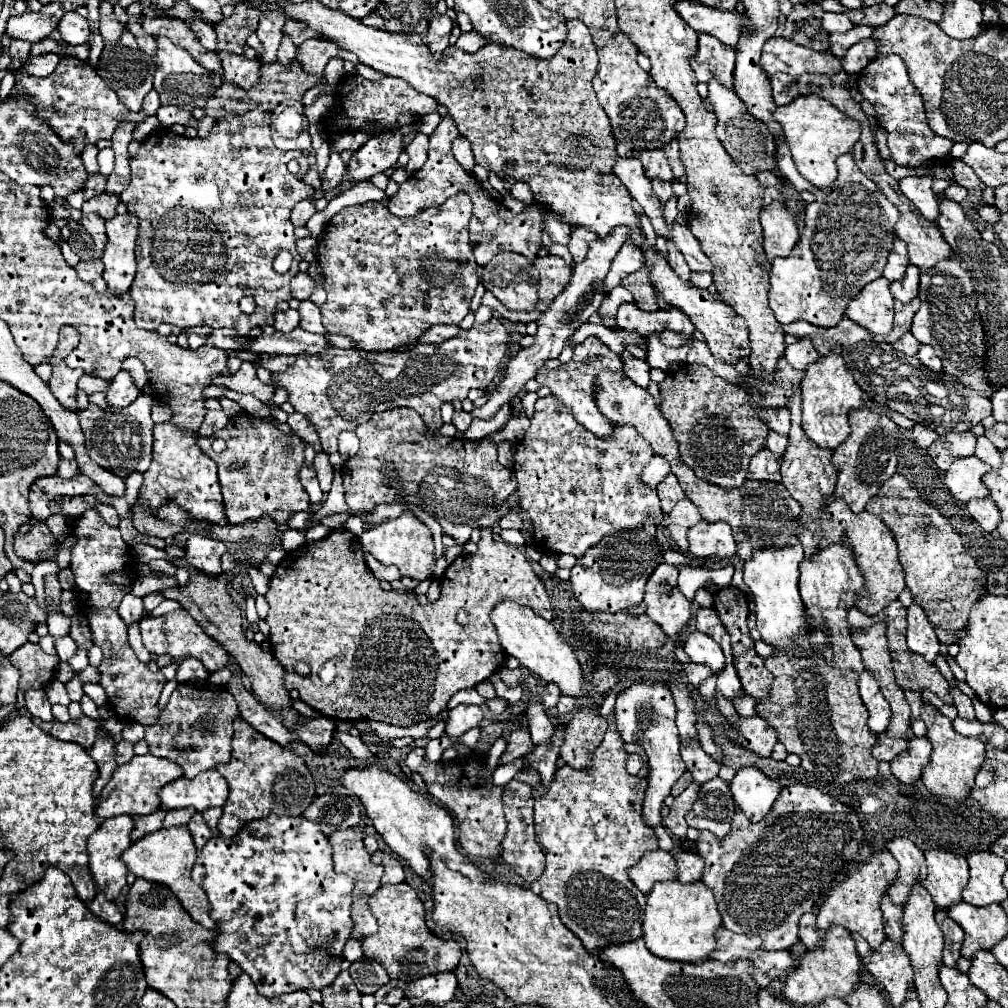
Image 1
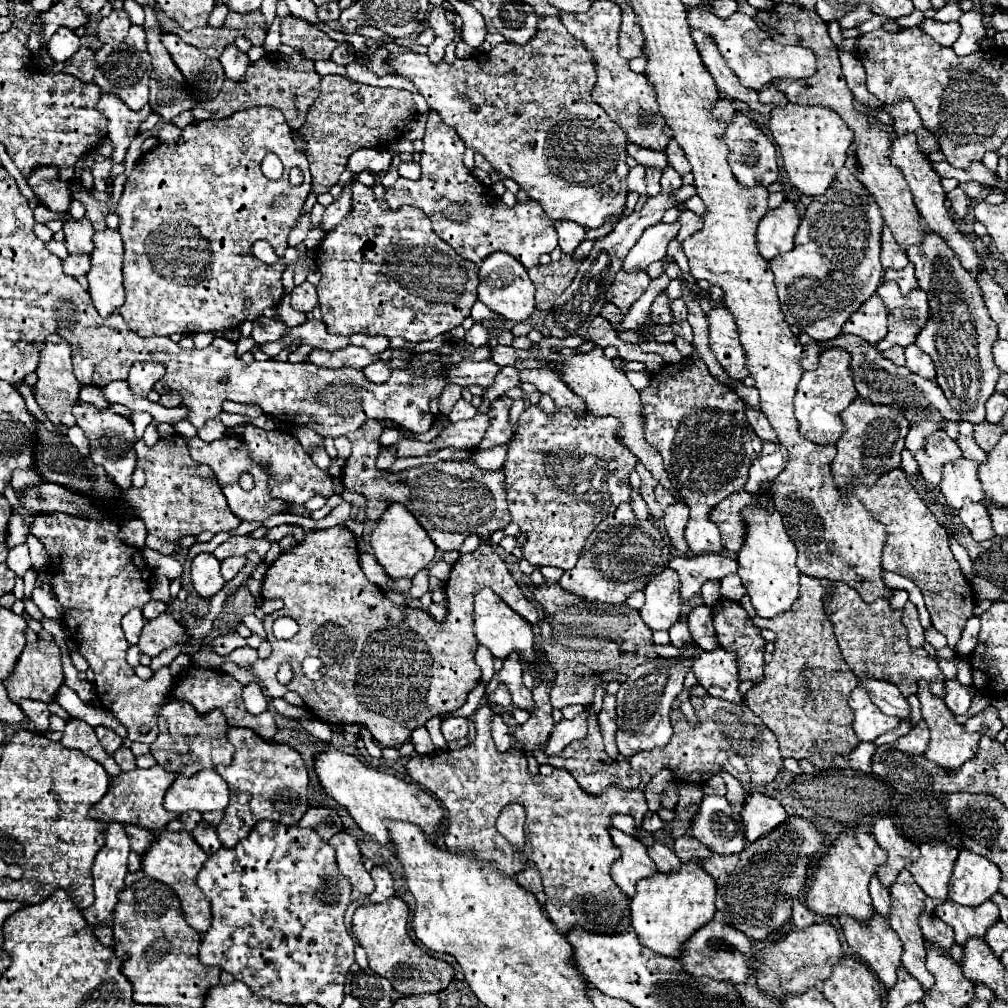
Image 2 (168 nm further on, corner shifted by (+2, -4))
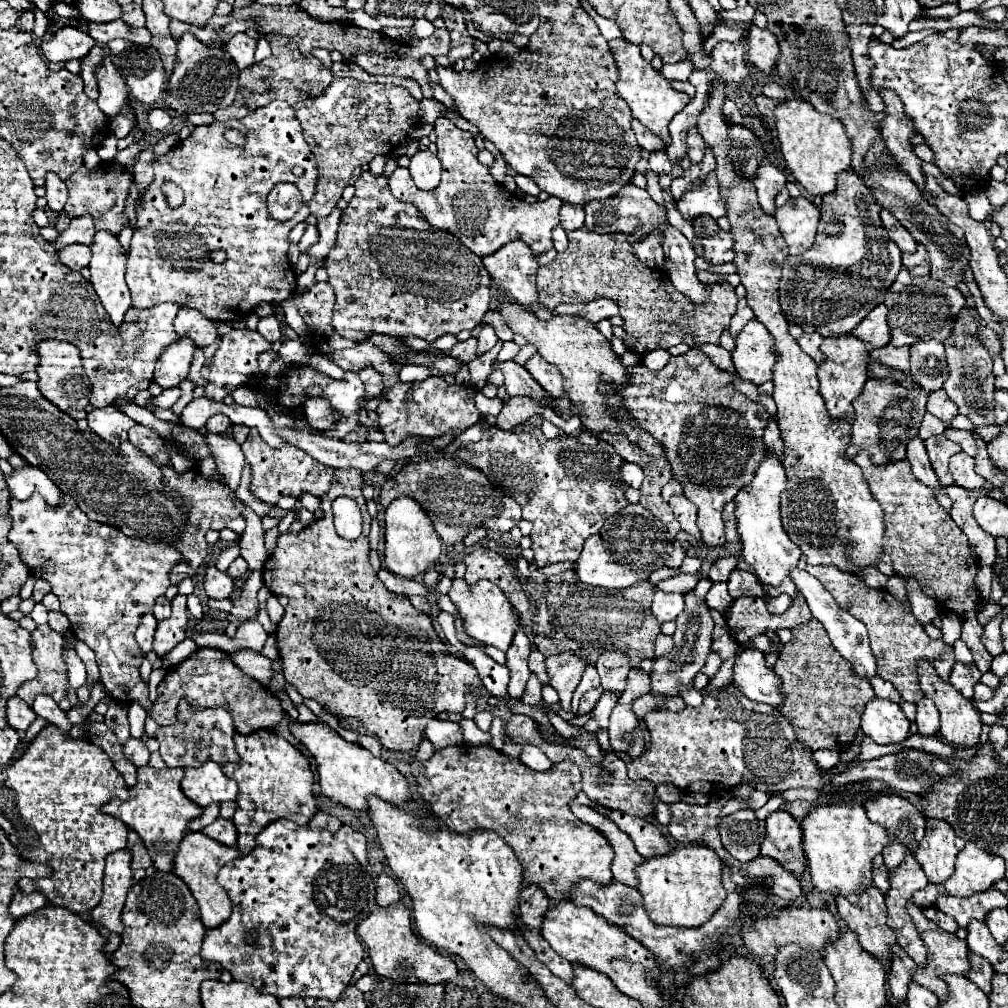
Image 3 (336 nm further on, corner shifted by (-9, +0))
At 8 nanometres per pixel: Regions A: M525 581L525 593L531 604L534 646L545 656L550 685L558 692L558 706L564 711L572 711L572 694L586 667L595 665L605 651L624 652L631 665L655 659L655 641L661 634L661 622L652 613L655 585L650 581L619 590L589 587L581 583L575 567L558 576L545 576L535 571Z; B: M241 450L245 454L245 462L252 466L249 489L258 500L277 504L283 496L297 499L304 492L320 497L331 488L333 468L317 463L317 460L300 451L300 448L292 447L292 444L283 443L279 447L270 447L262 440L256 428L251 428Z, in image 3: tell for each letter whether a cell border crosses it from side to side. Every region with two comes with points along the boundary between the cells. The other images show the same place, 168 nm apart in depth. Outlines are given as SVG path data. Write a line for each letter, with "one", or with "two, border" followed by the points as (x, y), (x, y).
A: two, border (545, 657), (571, 650), (589, 664)
B: one

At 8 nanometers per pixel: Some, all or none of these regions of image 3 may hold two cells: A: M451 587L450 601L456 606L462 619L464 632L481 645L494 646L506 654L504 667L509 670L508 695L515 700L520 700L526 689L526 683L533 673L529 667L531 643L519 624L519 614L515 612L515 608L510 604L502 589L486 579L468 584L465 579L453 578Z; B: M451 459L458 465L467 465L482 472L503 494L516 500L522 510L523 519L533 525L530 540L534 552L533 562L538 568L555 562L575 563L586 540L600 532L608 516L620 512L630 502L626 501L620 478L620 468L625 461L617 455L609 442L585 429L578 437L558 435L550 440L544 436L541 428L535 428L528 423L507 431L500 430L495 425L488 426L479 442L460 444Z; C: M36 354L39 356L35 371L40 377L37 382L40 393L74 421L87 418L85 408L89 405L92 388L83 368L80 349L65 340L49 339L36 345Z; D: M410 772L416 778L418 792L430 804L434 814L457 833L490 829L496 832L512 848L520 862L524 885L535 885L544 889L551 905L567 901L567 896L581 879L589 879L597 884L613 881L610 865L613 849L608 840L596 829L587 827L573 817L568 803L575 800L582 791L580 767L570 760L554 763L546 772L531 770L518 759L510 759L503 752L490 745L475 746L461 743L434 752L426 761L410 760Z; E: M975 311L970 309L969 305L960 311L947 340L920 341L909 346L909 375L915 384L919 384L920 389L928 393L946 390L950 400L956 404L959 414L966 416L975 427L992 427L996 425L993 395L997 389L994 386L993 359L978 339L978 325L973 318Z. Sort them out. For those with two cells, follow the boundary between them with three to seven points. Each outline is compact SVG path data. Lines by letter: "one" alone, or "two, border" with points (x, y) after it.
A: two, border (519, 624), (511, 638), (505, 652)
B: one
C: one
D: one
E: two, border (943, 342), (948, 369), (947, 377), (943, 381), (943, 388)

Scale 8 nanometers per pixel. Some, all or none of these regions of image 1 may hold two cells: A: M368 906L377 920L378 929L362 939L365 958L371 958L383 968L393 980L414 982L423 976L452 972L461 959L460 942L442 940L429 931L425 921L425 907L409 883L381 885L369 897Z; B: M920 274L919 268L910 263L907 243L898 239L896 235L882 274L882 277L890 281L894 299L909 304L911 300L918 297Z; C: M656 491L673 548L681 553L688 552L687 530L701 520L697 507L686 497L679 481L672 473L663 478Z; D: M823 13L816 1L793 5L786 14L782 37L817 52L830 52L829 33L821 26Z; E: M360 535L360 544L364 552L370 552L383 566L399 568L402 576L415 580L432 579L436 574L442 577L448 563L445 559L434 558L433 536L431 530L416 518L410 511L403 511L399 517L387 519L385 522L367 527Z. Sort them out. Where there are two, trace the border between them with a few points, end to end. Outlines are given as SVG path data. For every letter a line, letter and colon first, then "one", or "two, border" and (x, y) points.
A: one
B: two, border (910, 263), (905, 268), (904, 274), (900, 279), (890, 282)
C: two, border (686, 497), (683, 497), (665, 516)
D: one
E: one

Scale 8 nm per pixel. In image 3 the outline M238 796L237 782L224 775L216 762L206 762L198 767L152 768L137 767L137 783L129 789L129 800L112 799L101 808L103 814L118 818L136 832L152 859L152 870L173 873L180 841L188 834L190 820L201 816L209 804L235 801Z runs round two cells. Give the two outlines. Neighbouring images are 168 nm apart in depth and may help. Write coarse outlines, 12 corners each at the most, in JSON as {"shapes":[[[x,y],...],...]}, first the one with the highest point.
{"shapes":[[[216,762],[183,769],[182,792],[204,807],[235,801],[237,782]],[[137,767],[129,800],[101,808],[136,832],[152,870],[173,873],[203,813],[183,769]]]}

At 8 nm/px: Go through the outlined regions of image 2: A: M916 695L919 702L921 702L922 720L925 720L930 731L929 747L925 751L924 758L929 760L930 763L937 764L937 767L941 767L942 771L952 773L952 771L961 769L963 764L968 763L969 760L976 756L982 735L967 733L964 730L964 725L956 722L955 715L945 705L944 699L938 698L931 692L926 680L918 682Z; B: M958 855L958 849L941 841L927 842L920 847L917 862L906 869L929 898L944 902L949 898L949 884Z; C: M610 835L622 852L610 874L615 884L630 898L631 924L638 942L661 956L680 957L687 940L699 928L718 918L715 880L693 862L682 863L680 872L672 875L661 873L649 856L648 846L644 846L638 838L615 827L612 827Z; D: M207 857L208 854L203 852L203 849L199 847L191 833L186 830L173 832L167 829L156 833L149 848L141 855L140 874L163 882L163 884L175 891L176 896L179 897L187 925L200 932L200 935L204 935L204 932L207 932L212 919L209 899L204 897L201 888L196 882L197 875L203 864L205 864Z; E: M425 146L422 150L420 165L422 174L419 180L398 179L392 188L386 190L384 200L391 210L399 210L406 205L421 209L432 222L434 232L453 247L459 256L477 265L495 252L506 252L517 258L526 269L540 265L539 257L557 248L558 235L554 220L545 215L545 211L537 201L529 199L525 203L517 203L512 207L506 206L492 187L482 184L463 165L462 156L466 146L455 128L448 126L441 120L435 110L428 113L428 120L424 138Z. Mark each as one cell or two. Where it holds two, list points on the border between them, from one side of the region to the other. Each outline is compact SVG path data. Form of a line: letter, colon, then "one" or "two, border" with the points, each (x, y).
A: one
B: one
C: two, border (659, 872), (655, 875), (642, 877), (635, 885), (636, 891), (632, 899)
D: one
E: one

